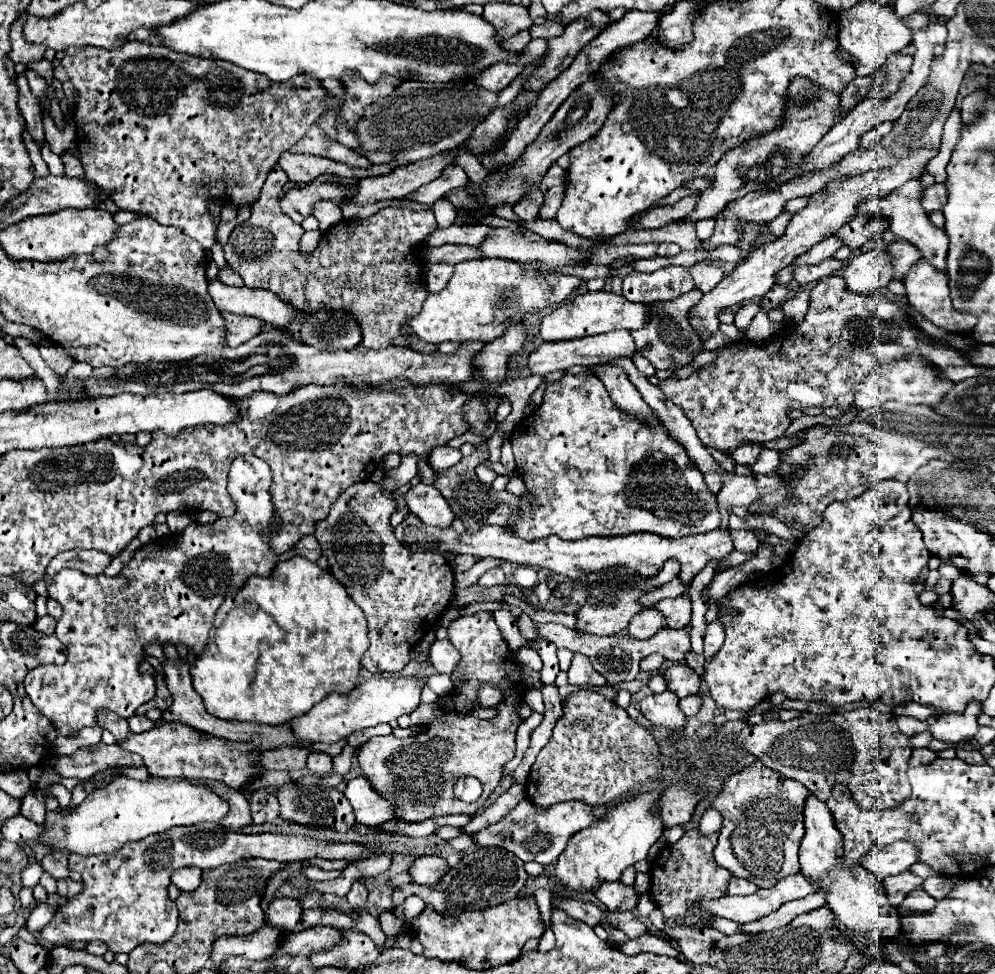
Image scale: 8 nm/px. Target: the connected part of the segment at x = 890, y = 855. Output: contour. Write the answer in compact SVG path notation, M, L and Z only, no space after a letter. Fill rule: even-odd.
M894 842L890 846L876 844L862 860L860 864L870 870L878 880L890 874L900 874L908 870L914 862L918 862L918 854L914 844L910 842Z

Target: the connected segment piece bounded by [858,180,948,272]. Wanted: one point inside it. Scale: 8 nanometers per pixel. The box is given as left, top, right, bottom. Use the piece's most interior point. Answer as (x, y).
(908, 221)

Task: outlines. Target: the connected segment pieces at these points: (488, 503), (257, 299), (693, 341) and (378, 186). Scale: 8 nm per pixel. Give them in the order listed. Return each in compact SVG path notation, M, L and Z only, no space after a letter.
M478 444L476 452L472 452L470 456L464 456L458 464L448 468L446 472L436 472L436 480L434 480L434 486L442 492L442 496L450 504L452 512L462 520L462 524L466 526L468 532L478 532L478 528L488 526L488 524L504 526L504 524L508 524L514 510L518 510L518 496L514 496L514 494L510 494L506 490L496 492L496 490L492 490L490 486L486 486L486 484L482 484L478 480L474 468L478 464L482 464L484 460L488 460L488 446Z
M216 280L216 282L210 282L208 292L214 298L214 304L220 312L254 316L254 318L264 320L266 324L276 324L280 328L290 322L306 320L302 312L282 302L276 294L268 290L250 290L246 286L234 288L234 286L226 286L220 280Z
M690 290L684 296L678 296L676 300L670 300L668 304L658 302L654 308L654 316L650 318L650 324L646 324L642 330L634 330L634 342L638 346L638 352L648 358L652 362L652 366L656 370L678 370L684 366L690 366L692 360L698 356L698 352L704 350L704 342L700 340L700 336L694 332L694 328L690 328L688 322L688 310L698 304L698 300L702 298L700 290Z
M452 150L400 166L384 176L358 180L358 196L352 202L368 204L368 202L378 202L378 200L404 198L416 188L436 180L442 174L442 170L450 164L454 164Z

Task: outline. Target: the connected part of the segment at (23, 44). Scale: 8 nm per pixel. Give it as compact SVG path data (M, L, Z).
M18 18L14 22L14 26L10 28L10 42L12 42L12 50L10 50L10 60L12 62L22 62L22 64L30 64L30 62L40 62L44 58L46 46L34 46L30 42L24 40L22 36L22 18Z

